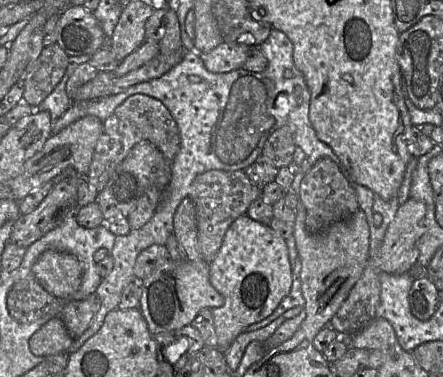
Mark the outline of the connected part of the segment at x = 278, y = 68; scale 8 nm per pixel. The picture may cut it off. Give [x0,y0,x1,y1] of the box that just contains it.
[36,28,375,353]

